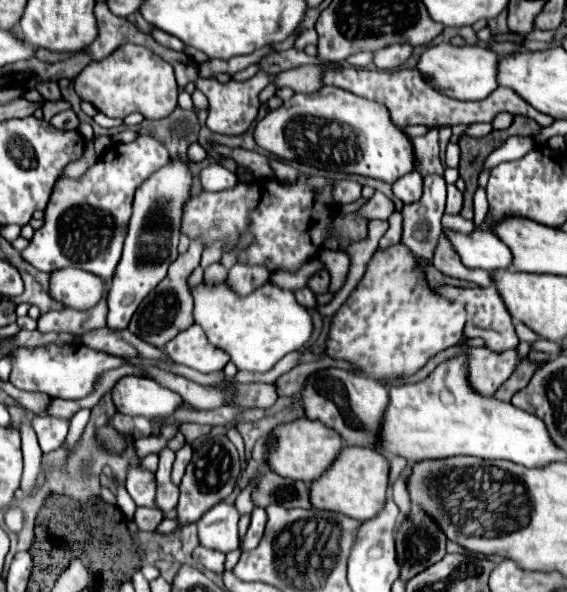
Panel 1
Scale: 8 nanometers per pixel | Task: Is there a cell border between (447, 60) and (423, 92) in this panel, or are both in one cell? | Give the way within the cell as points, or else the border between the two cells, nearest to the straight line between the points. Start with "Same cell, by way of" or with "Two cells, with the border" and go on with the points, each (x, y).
Two cells, with the border (415, 69), (418, 69), (425, 76), (425, 79), (444, 96), (449, 96), (456, 100), (483, 100), (499, 87)

